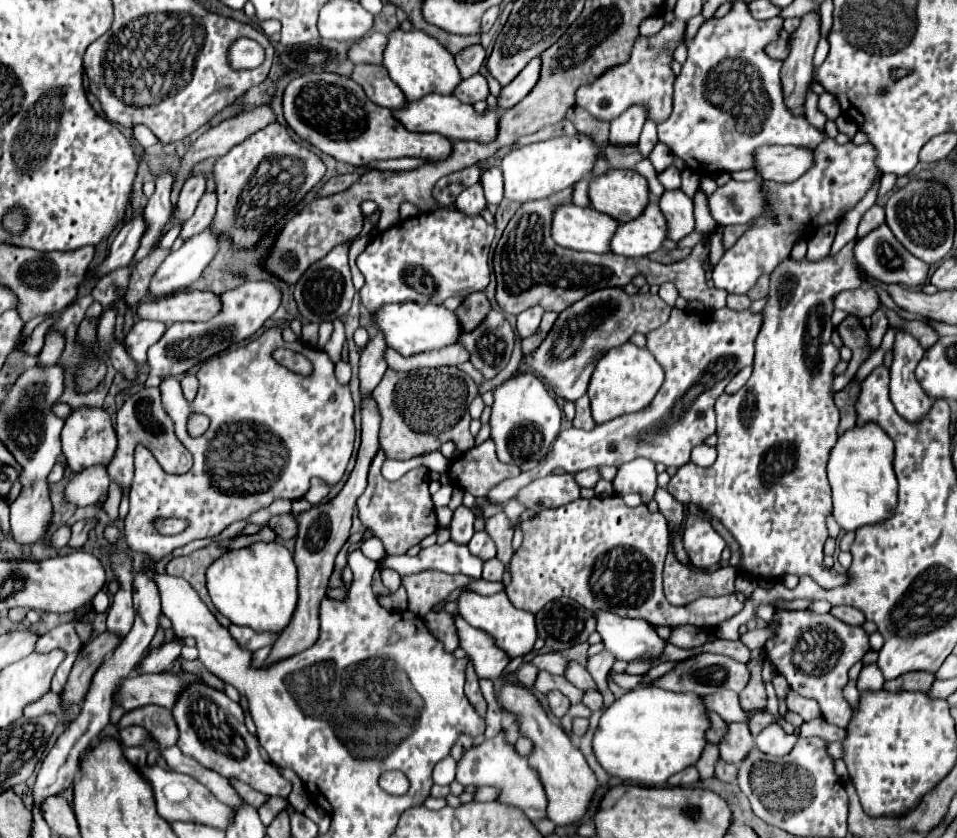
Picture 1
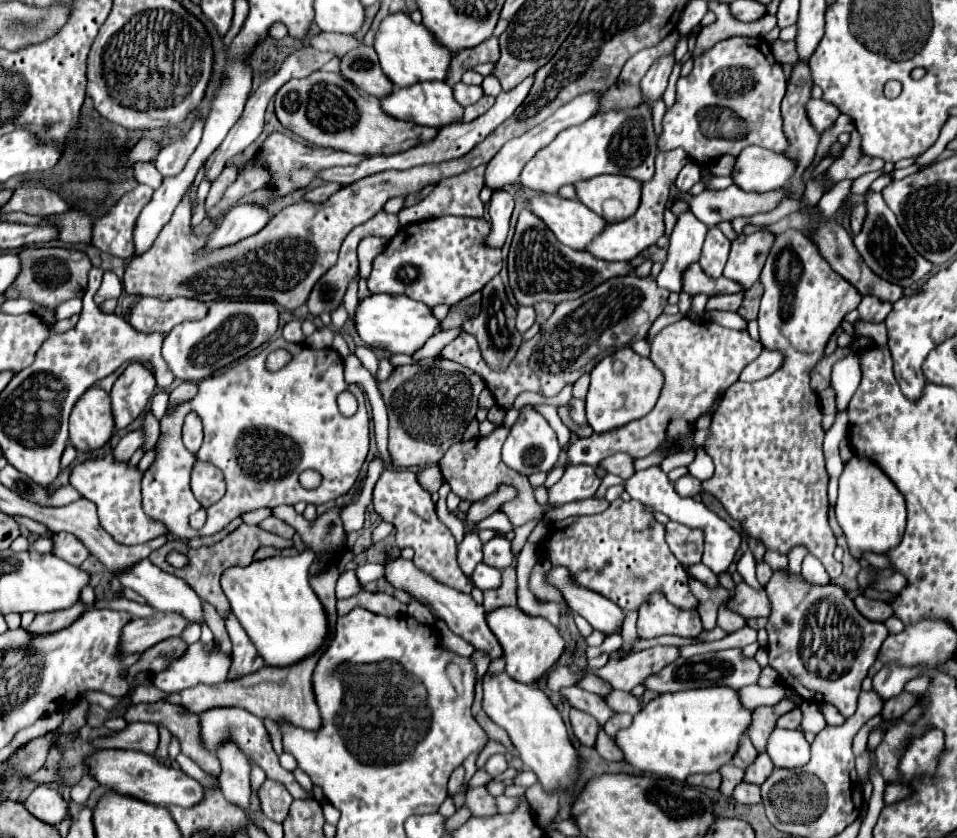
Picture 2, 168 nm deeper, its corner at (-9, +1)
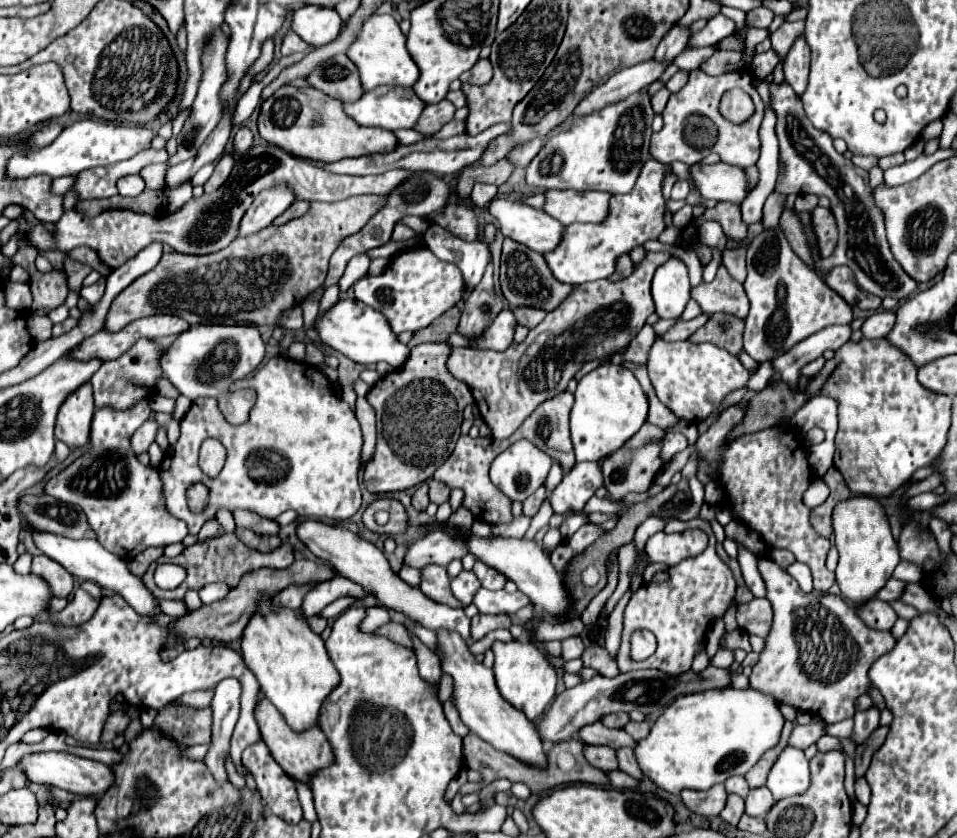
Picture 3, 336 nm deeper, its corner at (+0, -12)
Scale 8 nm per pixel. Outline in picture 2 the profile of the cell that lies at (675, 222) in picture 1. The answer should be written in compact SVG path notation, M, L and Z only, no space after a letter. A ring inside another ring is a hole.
M684 212L678 216L678 222L670 234L668 258L658 274L658 286L670 292L682 292L682 274L690 264L698 262L702 242L706 238L706 226L694 218L694 214Z

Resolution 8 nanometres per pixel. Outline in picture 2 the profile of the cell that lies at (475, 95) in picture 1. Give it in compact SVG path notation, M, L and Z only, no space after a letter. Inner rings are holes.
M458 82L452 86L452 90L454 90L454 100L460 106L470 106L482 98L482 86L464 86L462 82Z

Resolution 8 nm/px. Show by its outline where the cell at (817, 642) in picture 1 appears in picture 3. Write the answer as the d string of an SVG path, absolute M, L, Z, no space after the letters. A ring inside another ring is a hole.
M759 559L759 571L767 585L767 599L773 605L773 625L749 677L751 687L775 697L777 703L819 715L825 723L853 717L855 699L871 687L867 677L871 663L891 651L895 639L889 631L865 627L843 597L819 591L803 593L795 579L771 559Z

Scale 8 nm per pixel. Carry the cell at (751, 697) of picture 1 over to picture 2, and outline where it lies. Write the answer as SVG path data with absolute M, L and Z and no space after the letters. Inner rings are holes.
M782 700L776 706L760 706L754 710L754 718L752 718L752 726L750 726L750 740L754 744L754 748L758 752L766 752L766 742L768 736L772 734L772 730L776 728L776 720L794 710L800 704L792 704L792 700Z

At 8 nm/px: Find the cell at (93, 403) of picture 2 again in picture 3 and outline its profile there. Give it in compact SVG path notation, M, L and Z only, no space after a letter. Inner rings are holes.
M85 383L67 397L67 401L61 405L57 423L55 423L55 437L69 445L71 449L85 447L91 439L91 419L95 413L93 405L93 391L91 383Z

